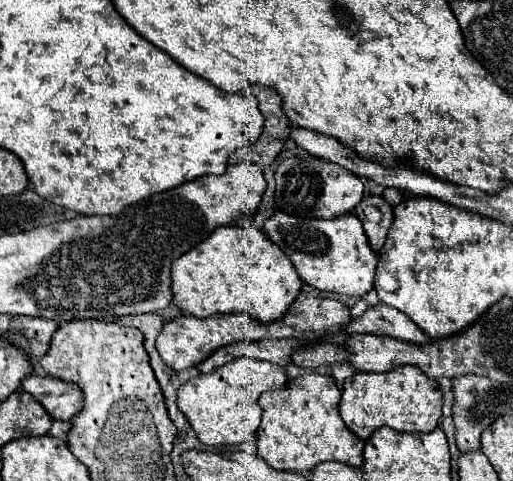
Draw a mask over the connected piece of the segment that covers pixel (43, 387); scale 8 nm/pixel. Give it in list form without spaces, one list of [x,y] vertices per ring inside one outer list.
[[[31,374],[21,382],[21,390],[31,394],[55,420],[71,420],[81,408],[81,392],[77,386],[69,386],[69,382],[57,378]]]

